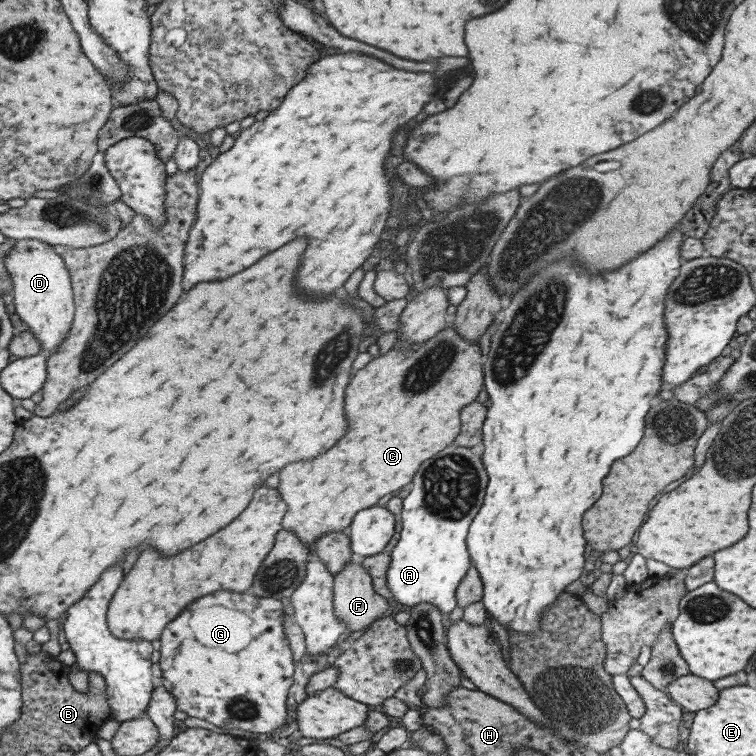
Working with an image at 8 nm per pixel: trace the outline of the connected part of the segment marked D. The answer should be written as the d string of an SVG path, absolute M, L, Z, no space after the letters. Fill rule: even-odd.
M24 239L15 241L14 246L8 252L8 256L3 260L5 267L13 282L15 311L20 318L28 324L41 342L41 348L48 351L48 354L55 353L62 341L65 341L68 331L75 315L75 302L73 288L71 287L71 276L66 268L65 262L60 254L56 254L52 245L46 244L36 239Z

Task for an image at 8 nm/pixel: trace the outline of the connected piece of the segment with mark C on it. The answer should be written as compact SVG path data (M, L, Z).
M450 325L406 352L392 347L357 370L346 388L346 418L350 420L346 436L318 458L288 464L280 472L280 494L288 504L284 529L297 534L310 551L313 552L319 536L332 531L345 532L357 512L378 505L382 496L412 482L420 462L433 458L456 440L461 431L460 410L476 401L482 390L484 362L480 345L465 341Z

